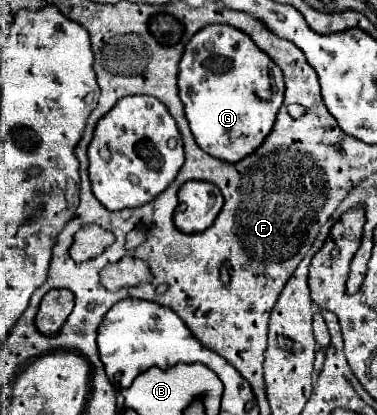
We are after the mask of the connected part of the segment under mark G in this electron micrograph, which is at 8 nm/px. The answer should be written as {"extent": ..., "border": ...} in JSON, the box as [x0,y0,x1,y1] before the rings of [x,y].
{"extent":[178,24,284,162],"border":[[[212,24],[192,36],[178,66],[178,92],[190,130],[204,152],[224,162],[238,162],[262,144],[284,96],[284,84],[272,82],[270,74],[282,70],[242,30]]]}

